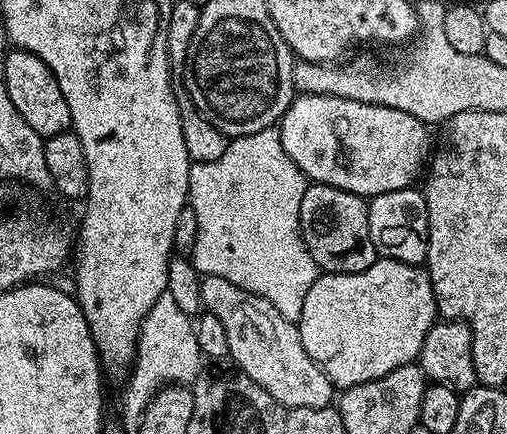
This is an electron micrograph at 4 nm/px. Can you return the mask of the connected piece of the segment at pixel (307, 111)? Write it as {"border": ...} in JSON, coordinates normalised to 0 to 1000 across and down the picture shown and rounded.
{"border":[[[590,214],[556,260],[556,279],[546,283],[544,297],[560,332],[560,350],[568,350],[576,378],[584,378],[613,422],[629,419],[679,442],[710,447],[724,461],[750,442],[815,431],[822,410],[826,417],[852,346],[852,309],[848,318],[842,283],[821,276],[821,267],[805,267],[805,258],[789,258],[789,249],[744,244],[653,217]]]}

